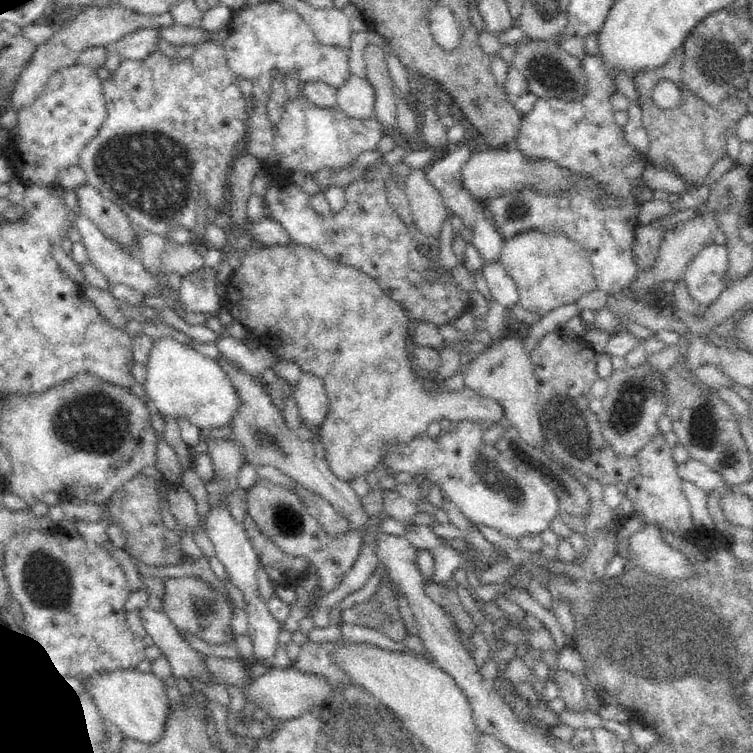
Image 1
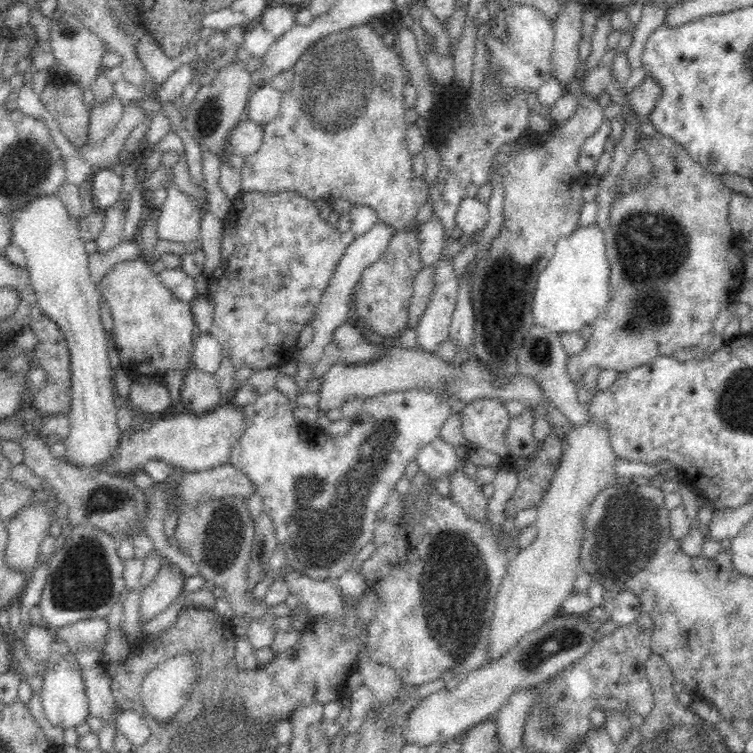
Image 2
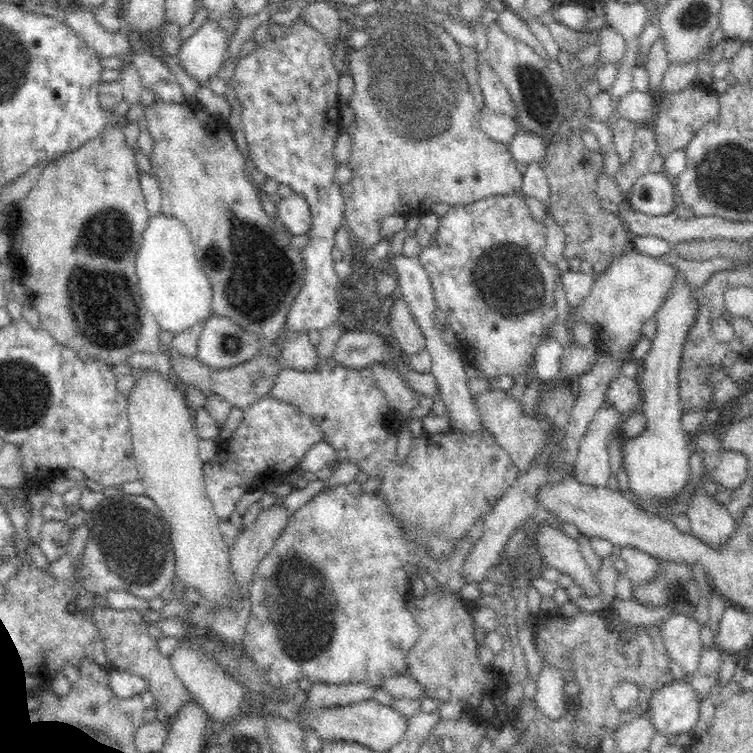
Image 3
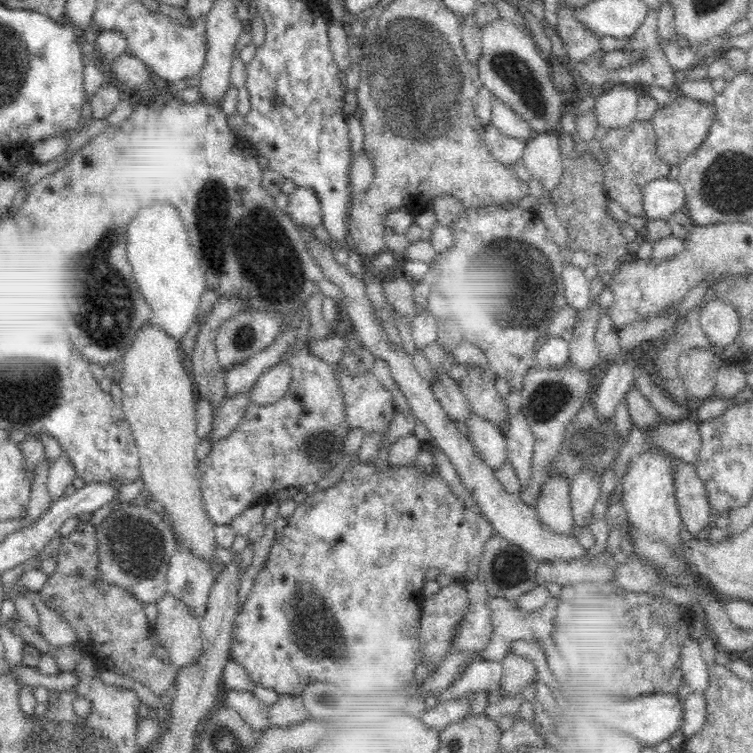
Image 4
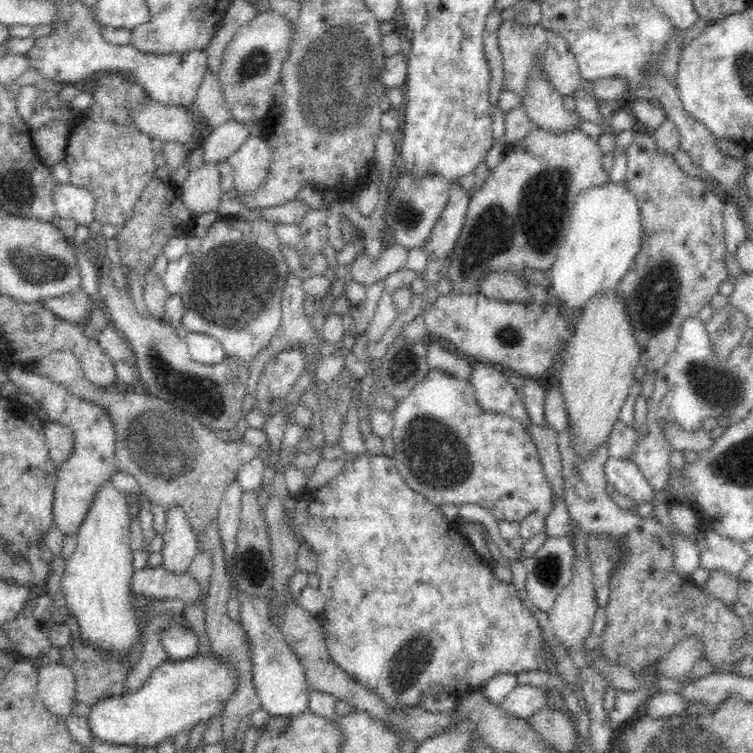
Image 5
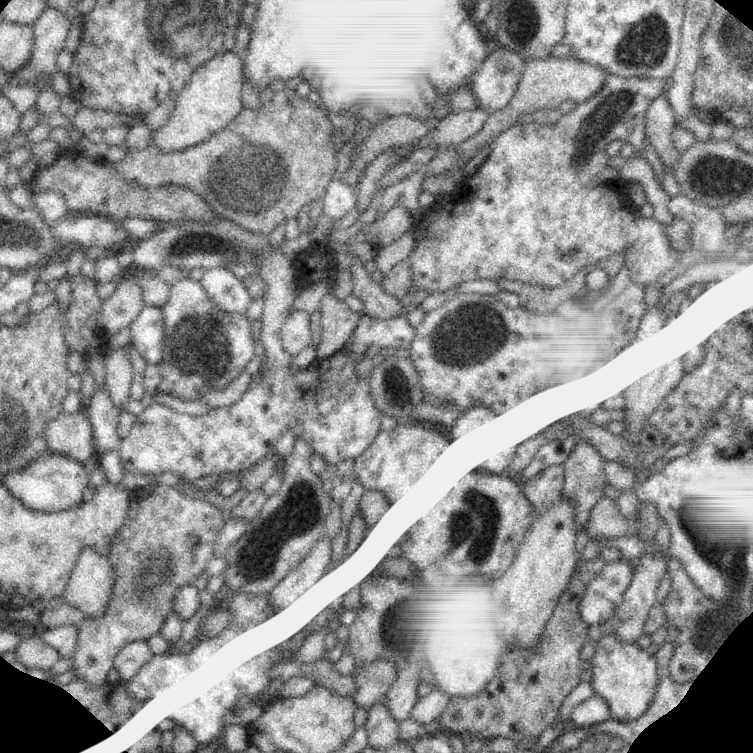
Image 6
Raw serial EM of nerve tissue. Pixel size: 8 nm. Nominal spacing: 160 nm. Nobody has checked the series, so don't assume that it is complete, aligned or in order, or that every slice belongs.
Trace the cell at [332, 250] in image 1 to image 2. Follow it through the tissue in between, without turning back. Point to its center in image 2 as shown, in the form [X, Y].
[277, 255]

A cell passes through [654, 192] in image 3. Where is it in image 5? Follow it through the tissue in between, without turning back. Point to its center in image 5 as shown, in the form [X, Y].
[74, 204]

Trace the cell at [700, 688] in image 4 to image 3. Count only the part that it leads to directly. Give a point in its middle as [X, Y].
[682, 639]

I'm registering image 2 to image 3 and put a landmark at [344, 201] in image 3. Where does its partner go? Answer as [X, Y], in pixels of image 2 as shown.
[408, 201]

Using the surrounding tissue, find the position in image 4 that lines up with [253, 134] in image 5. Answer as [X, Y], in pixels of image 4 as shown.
[499, 134]

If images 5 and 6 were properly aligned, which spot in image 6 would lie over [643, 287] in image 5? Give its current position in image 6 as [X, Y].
[534, 619]

